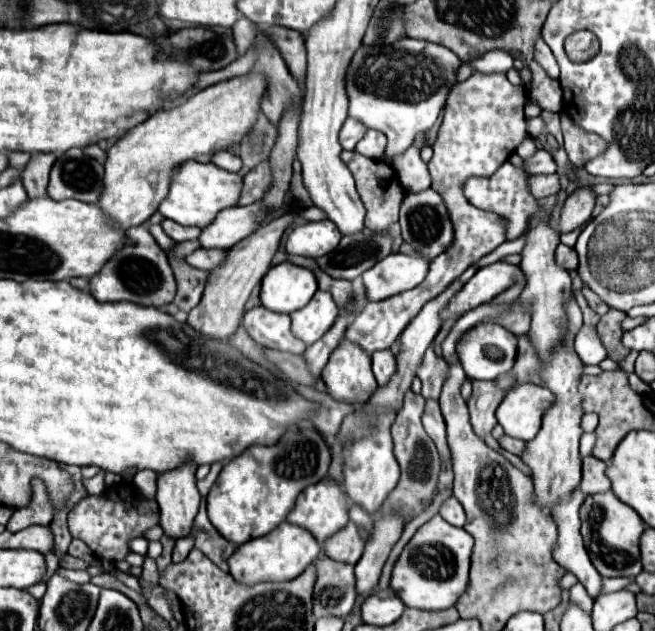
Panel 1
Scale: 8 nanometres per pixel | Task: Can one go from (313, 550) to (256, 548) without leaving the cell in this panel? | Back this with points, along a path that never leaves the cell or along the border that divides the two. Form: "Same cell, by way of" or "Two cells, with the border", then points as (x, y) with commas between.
Same cell, by way of (304, 554), (268, 560)

